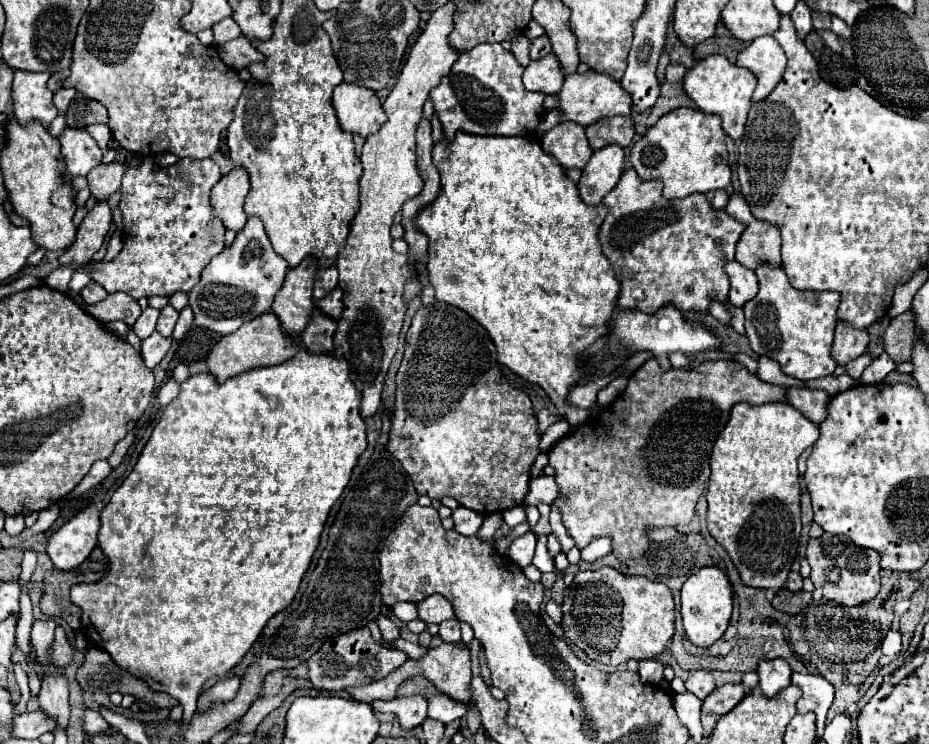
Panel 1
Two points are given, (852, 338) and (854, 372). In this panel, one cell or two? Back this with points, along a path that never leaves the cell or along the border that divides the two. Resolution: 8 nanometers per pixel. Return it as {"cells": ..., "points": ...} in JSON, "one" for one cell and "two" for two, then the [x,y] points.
{"cells":"two","points":[[846,366],[846,363],[849,363],[850,361],[857,359],[858,357],[860,357],[860,355],[862,355],[862,353],[865,353],[867,350]]}

